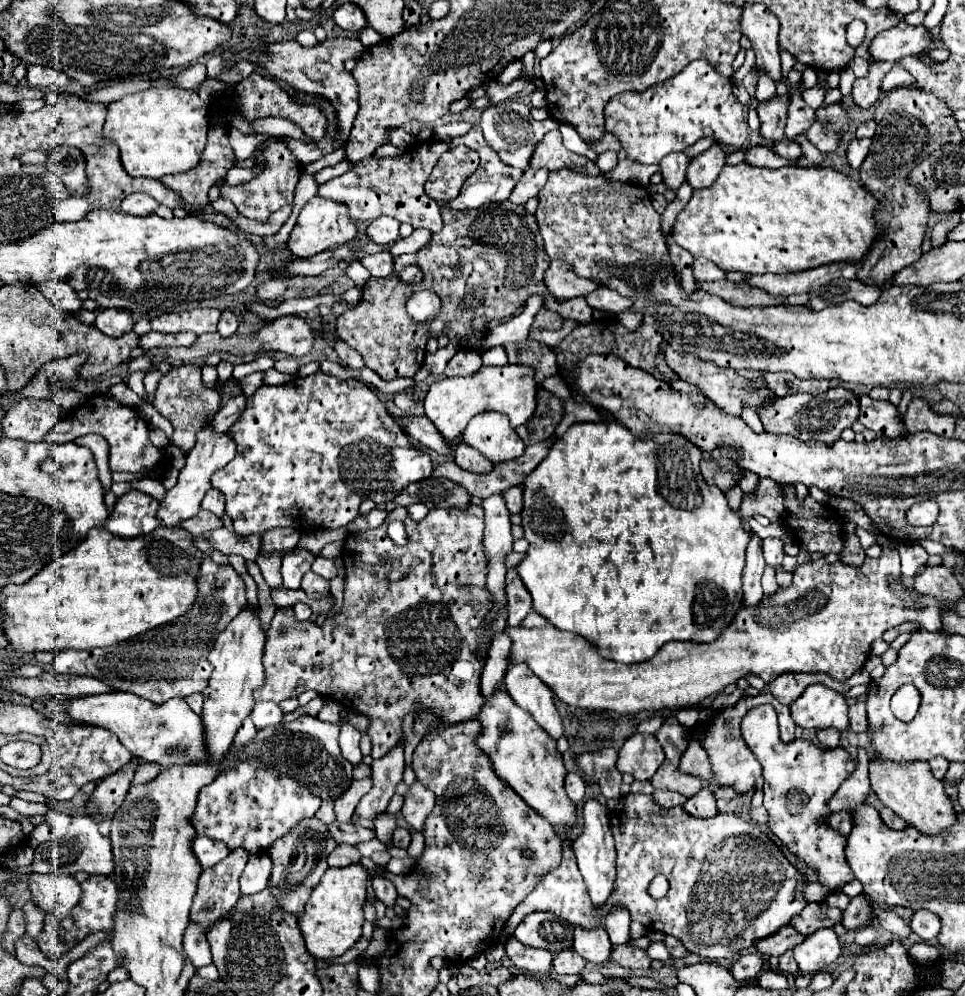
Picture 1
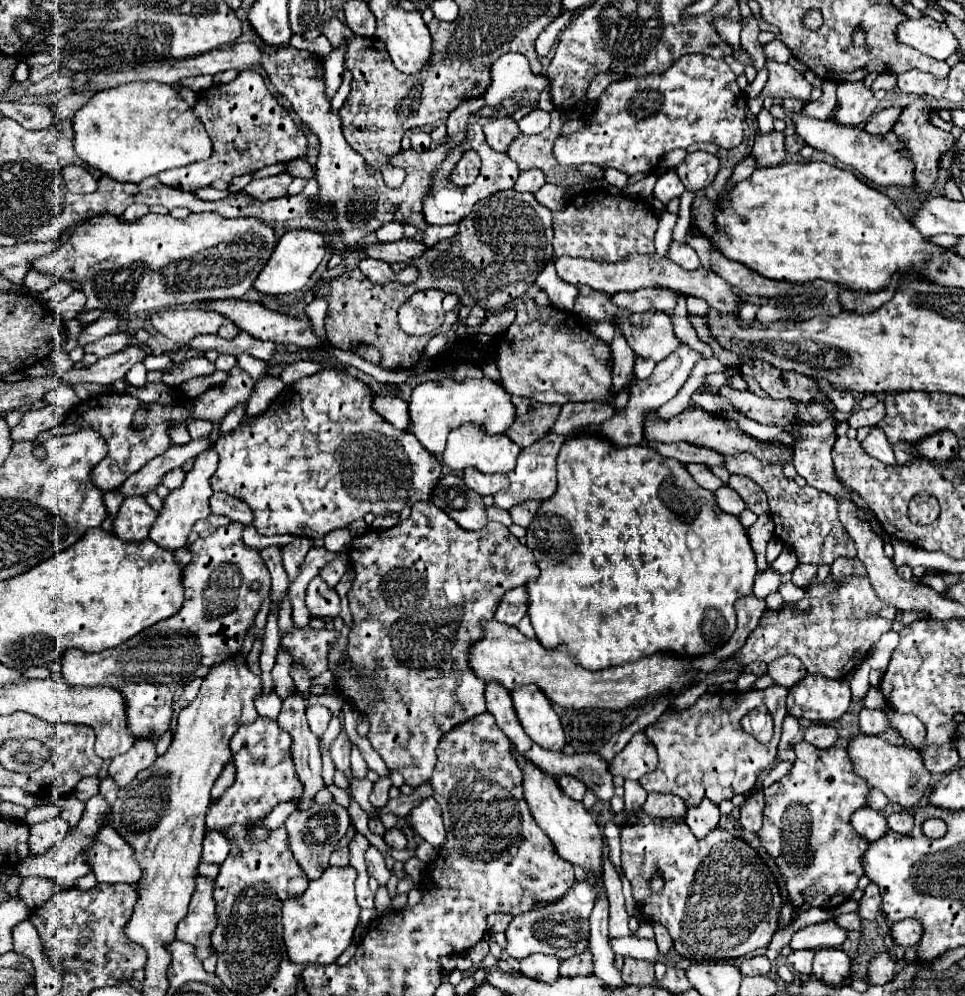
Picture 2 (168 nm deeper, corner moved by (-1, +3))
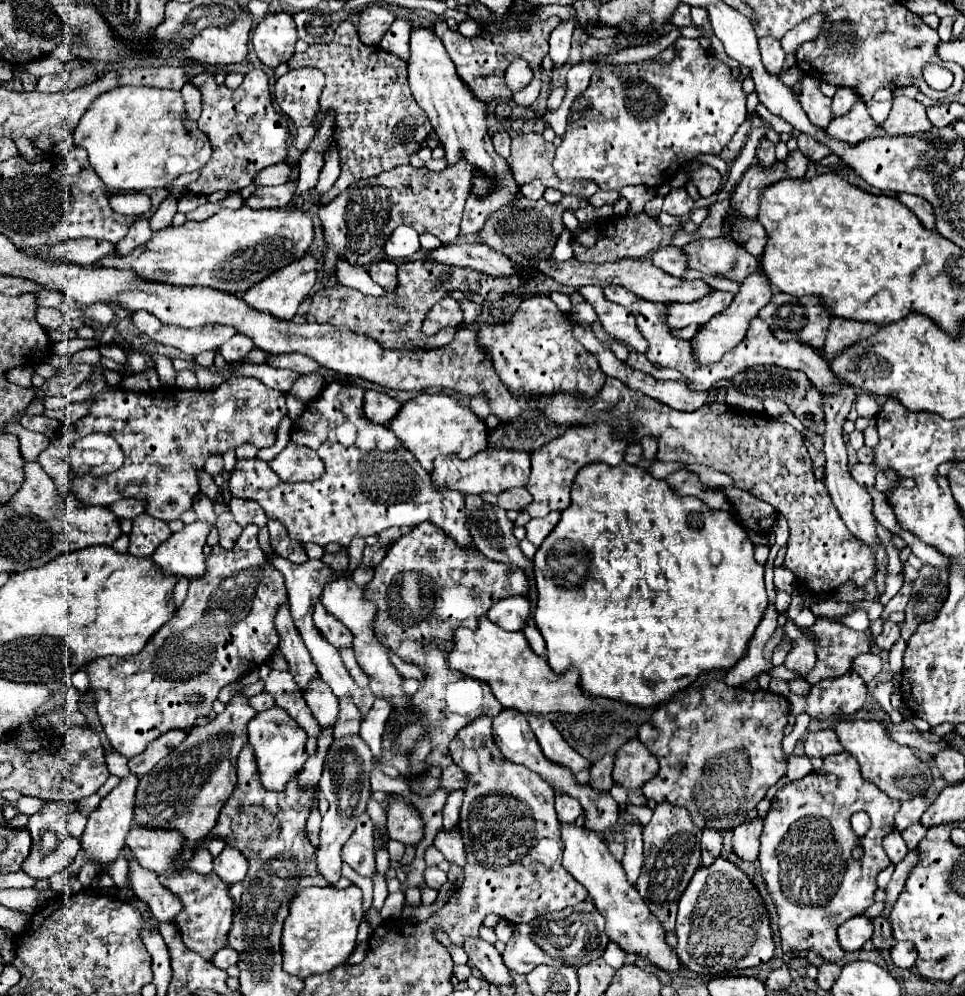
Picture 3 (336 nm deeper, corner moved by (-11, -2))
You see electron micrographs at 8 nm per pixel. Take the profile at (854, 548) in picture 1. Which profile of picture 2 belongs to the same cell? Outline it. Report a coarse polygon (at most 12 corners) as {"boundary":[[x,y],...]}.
{"boundary":[[840,557],[832,563],[830,575],[842,579],[848,575],[866,575],[862,563]]}

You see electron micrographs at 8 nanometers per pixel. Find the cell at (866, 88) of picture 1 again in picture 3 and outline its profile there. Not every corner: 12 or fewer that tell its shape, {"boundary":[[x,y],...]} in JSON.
{"boundary":[[860,98],[828,124],[828,134],[856,144],[880,128]]}

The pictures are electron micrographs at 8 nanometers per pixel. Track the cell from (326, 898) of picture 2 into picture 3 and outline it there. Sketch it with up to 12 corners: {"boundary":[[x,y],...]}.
{"boundary":[[308,888],[284,922],[284,970],[326,974],[354,950],[362,890]]}

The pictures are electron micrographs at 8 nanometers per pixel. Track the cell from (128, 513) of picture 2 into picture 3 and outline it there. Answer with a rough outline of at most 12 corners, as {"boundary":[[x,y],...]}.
{"boundary":[[148,514],[132,520],[130,554],[152,552],[172,534]]}

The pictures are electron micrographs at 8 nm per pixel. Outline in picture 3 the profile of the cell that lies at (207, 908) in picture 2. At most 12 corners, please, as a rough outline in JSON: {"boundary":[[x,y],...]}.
{"boundary":[[164,872],[180,936],[206,960],[226,946],[234,904],[214,872]]}

